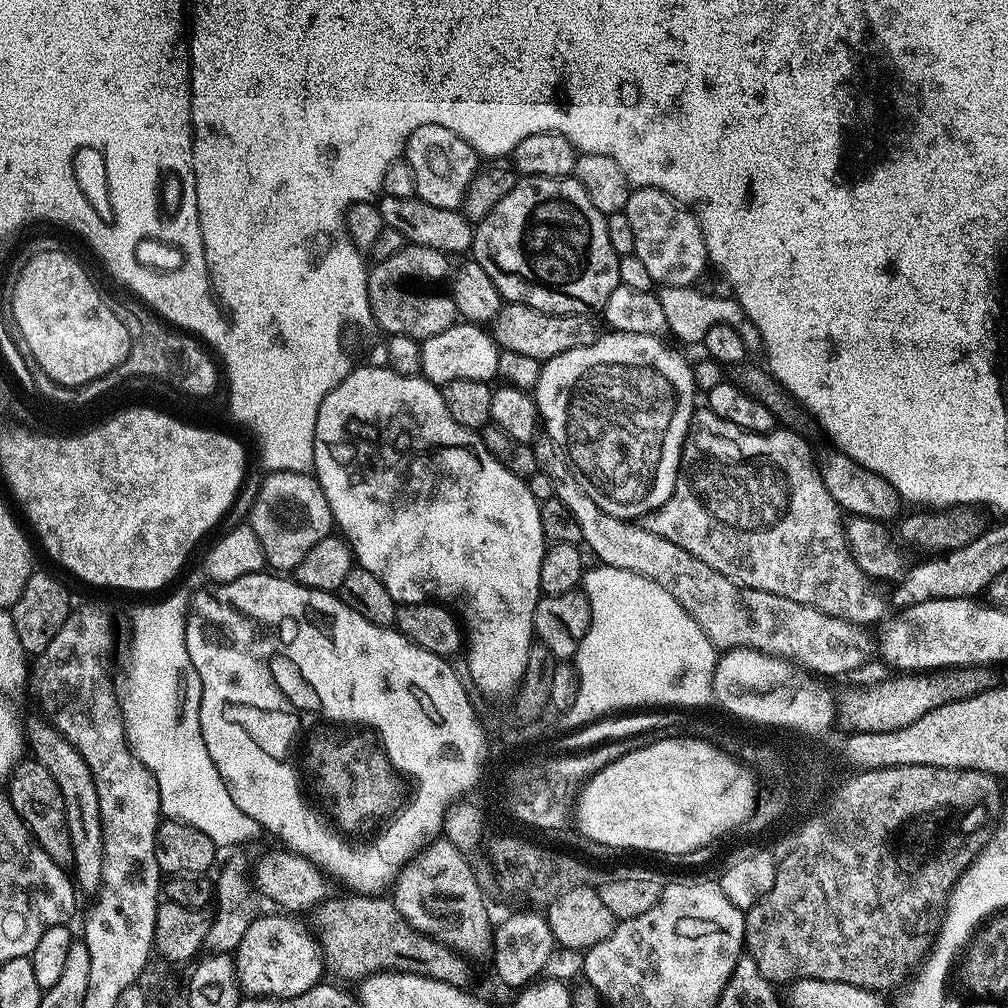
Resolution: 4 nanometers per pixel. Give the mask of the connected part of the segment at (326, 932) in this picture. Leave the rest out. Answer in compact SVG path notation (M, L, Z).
M352 894L351 897L346 900L340 900L334 904L333 902L325 903L321 905L318 910L318 915L320 915L320 932L318 931L318 943L320 945L321 953L324 957L325 965L329 969L332 968L341 976L344 980L353 980L353 982L359 982L366 976L373 976L376 972L413 972L419 976L429 976L435 980L441 980L446 982L450 986L455 988L467 989L469 987L468 983L472 980L472 972L468 969L468 964L463 960L461 953L457 951L454 947L449 947L447 944L442 943L440 940L436 939L435 936L423 936L417 928L412 928L404 921L403 914L396 909L395 904L392 903L391 899L384 898L384 900L379 900L381 897L376 894Z

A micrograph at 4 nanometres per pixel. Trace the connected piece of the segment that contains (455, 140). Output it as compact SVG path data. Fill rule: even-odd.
M431 124L418 126L414 134L410 134L406 149L406 158L414 170L416 179L416 195L430 202L430 206L459 209L468 193L468 187L481 167L481 157L464 139L446 126Z

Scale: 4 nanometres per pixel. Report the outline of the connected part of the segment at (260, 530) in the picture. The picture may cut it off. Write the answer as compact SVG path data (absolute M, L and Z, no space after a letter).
M268 472L265 477L256 492L256 501L252 504L250 526L254 534L258 534L258 542L262 542L265 565L277 573L288 574L296 569L302 558L306 558L310 546L322 542L322 538L326 538L333 531L330 502L326 502L326 494L315 475L307 472Z

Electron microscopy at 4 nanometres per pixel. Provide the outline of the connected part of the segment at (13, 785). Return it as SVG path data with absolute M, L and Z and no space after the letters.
M35 758L21 759L19 764L12 767L6 781L8 801L22 818L22 822L32 831L32 836L54 858L54 862L61 866L70 866L73 862L74 850L68 833L68 823L64 813L64 803L60 797L58 786L54 778L50 778L50 770L39 764Z

